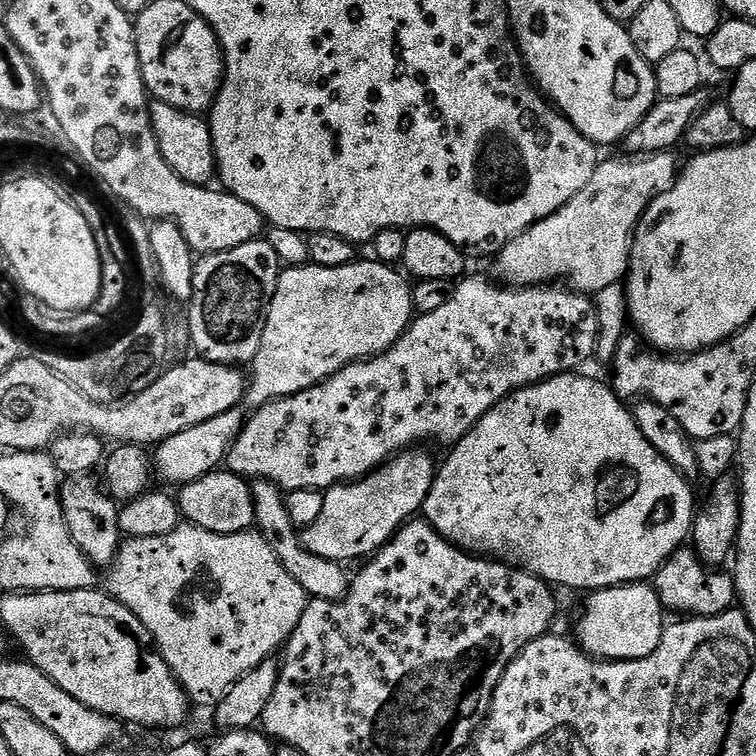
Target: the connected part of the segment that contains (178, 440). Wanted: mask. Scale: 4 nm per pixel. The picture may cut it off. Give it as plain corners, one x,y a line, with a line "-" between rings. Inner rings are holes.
243,407
230,410
226,414
218,414
218,418
210,418
210,422
202,422
198,426
190,426
190,430
182,430
170,438
166,438
154,448
154,472
168,484
183,486
202,478
206,474
217,471
225,463
228,447
238,438
244,428
246,412

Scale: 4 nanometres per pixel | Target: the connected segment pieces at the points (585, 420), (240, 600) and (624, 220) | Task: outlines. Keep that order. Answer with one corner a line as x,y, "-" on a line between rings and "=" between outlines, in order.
561,372
541,384
529,384
526,388
510,393
505,400
498,402
498,406
490,409
457,444
451,445
449,452
452,453
445,458
444,464
442,460
439,465
436,481
424,503
423,519
442,539
449,540
465,552
495,558
513,568
523,568
553,586
560,584
575,590
599,590
651,581
673,552
689,539
698,511
692,484
646,440
632,417
631,407
605,381
604,385
592,376
580,375
576,372
=
184,522
170,534
162,534
162,538
138,538
137,540
128,538
121,543
120,554
117,556
115,564
107,569
106,576
108,576
108,585
106,585
108,595
115,598
122,606
126,606
126,610
130,610
140,619
142,626
146,626
146,630
150,630
156,643
156,651
178,678
189,701
193,705
201,704
204,708
209,707
208,709
221,704
226,698
227,692
247,672
254,671
263,660
275,657
287,645
288,639
295,634
298,622
310,599
306,590
302,590
302,586
298,586
298,582
294,582
294,578
290,578
290,574
286,574
278,554
274,554
270,542
266,542
263,532
259,530
249,530
238,534
214,534
=
671,151
653,152
645,155
643,158
628,158
632,160
604,160
601,159
597,163
594,170
594,178
590,178
590,182
586,182
586,186
582,186
582,190
578,190
578,194
574,194
574,198
570,198
570,202
566,202
566,206
562,206
554,214
550,214
544,220
531,224
526,231
518,234
518,238
514,238
501,252
496,253
494,263
496,263
495,279
504,286
519,286
521,288
534,288
537,286
548,286
553,282
563,282
571,291
581,294
595,294
600,290
604,290
606,286
614,286
621,283
628,274
628,255
632,252
632,238
636,230
637,224
644,211
648,209
652,200
660,195
660,193
670,190
675,184
678,175
678,163
672,157

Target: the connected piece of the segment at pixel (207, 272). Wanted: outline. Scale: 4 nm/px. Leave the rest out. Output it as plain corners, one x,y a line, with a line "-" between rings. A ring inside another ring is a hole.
264,238
234,246
234,250
201,255
196,260
194,286
191,301
187,305
189,308
186,321
195,355
215,364
251,365
252,359
258,354
258,346
262,346
262,330
266,326
268,307
276,293
281,271
282,263
274,246
268,244

